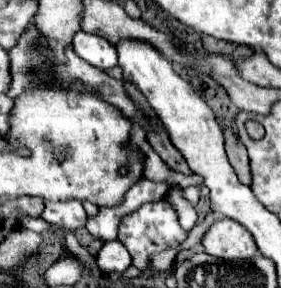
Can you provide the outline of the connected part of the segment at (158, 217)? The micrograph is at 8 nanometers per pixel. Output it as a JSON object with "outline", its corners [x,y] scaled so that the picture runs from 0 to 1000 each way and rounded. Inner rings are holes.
{"outline":[[[591,694],[505,708],[477,743],[448,750],[420,792],[420,833],[456,861],[470,889],[470,917],[498,938],[527,938],[527,889],[577,875],[591,861],[633,861],[669,813],[633,778],[633,743],[619,715]]]}

